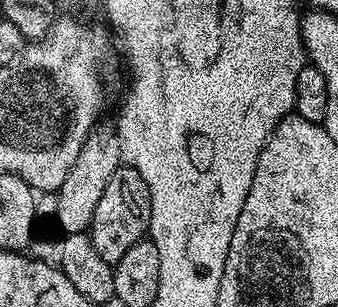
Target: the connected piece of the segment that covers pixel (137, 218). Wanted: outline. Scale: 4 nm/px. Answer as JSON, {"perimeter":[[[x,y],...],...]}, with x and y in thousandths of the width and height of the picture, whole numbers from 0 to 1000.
{"perimeter":[[[358,537],[314,609],[266,739],[266,772],[278,808],[290,808],[290,834],[334,860],[355,853],[373,821],[396,808],[396,795],[429,785],[447,700],[450,655],[432,586],[420,586],[420,573],[393,541]]]}

